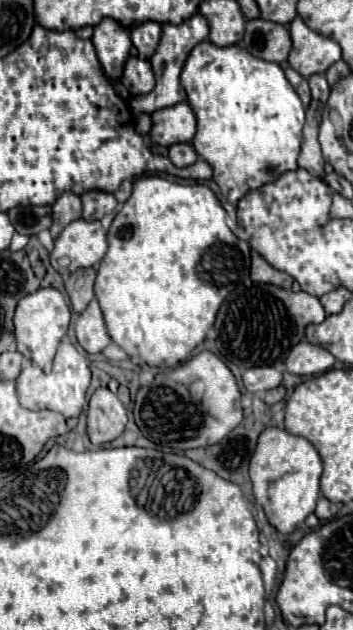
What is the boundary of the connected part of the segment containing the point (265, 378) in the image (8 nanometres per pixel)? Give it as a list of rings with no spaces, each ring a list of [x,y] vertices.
[[[251,367],[243,373],[243,385],[249,393],[269,391],[279,387],[283,381],[283,375],[275,367]]]

